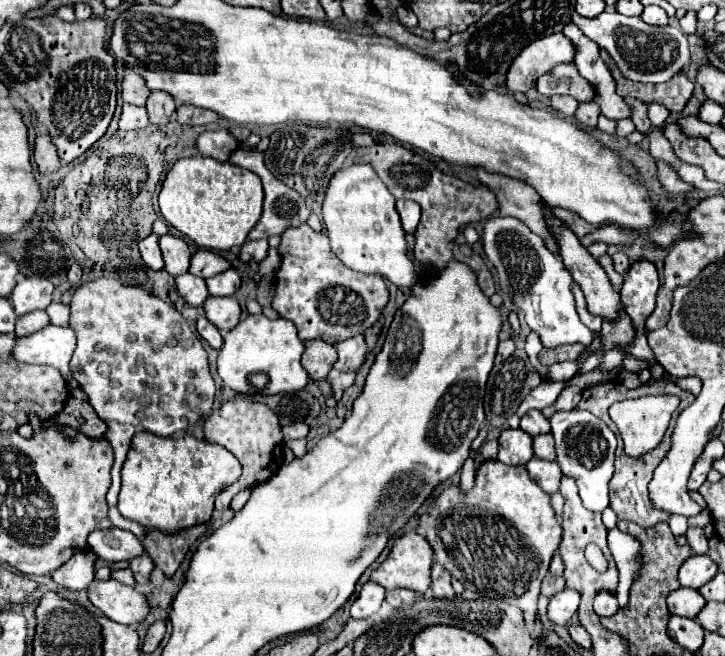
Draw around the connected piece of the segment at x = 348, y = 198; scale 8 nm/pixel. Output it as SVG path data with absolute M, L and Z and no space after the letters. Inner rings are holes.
M350 165L340 169L328 185L322 217L336 257L352 271L380 275L394 285L412 287L416 283L414 265L408 259L404 229L394 207L396 199L370 165Z

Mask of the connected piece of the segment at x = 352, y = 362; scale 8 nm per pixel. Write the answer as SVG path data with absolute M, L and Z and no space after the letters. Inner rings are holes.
M352 337L348 341L340 341L336 349L338 349L338 361L334 367L338 371L356 371L364 363L366 355L364 337Z

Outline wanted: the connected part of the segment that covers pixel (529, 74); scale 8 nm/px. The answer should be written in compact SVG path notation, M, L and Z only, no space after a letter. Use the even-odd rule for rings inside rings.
M554 33L534 41L520 53L520 57L514 59L506 79L508 89L526 93L536 85L540 75L548 73L548 69L558 63L572 61L572 53L572 43L564 37L564 33Z

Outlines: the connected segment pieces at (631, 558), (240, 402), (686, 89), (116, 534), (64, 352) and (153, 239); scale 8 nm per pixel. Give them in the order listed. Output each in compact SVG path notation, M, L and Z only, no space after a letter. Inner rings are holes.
M610 529L608 531L608 547L616 559L618 571L620 571L620 585L616 589L616 597L620 603L620 609L628 607L628 589L638 575L640 569L640 543L622 533L620 529Z
M234 397L230 401L222 403L220 409L212 411L206 417L204 435L206 435L206 441L226 447L242 465L242 475L238 477L238 481L232 483L230 487L226 487L224 491L220 491L220 495L216 497L216 509L218 511L226 511L230 507L232 497L238 491L242 491L246 487L254 487L254 485L266 481L268 477L272 477L272 473L282 463L280 423L278 423L278 417L264 403L242 399L242 397Z
M602 51L602 59L608 65L608 69L612 71L612 77L616 79L616 93L620 97L634 97L634 99L640 99L642 103L656 101L656 103L662 103L664 107L668 107L672 113L680 113L684 109L684 105L688 103L688 99L692 97L694 85L682 73L672 77L672 81L668 81L668 83L636 85L636 81L624 81L624 75L620 73L620 69L616 69L616 63L612 61L612 57L606 51Z
M118 527L92 531L88 535L88 545L100 559L106 561L130 561L132 557L144 553L140 539Z
M48 325L40 329L40 333L32 333L28 337L16 339L12 349L12 357L20 363L34 363L34 365L52 365L60 369L62 377L66 379L70 389L76 389L76 381L68 367L70 357L74 353L76 335L70 327L54 327Z
M154 233L148 235L146 239L142 239L142 241L138 243L138 247L140 247L140 255L142 255L144 263L146 263L150 269L158 271L158 269L164 267L164 259L162 259L162 253L160 253L160 249L158 249L158 235L154 235Z

